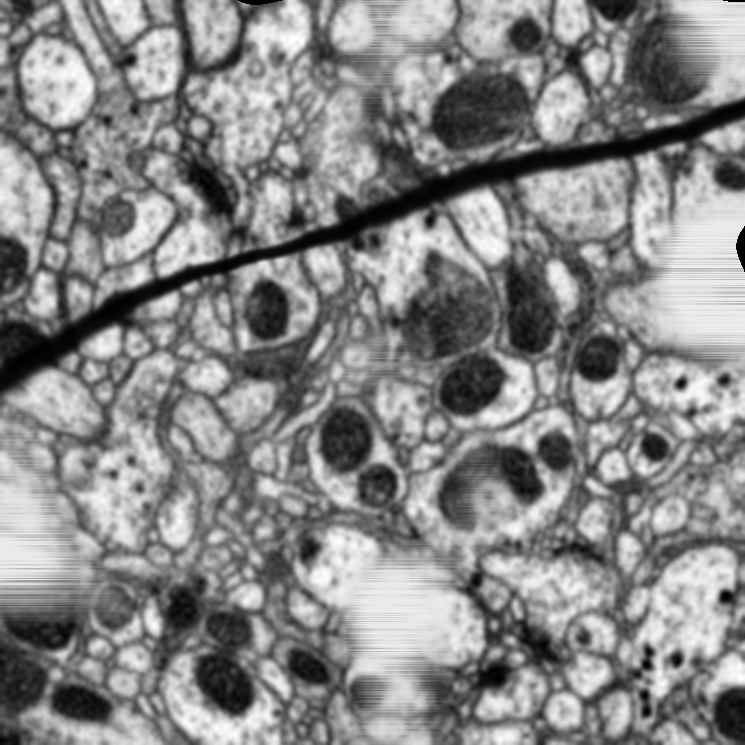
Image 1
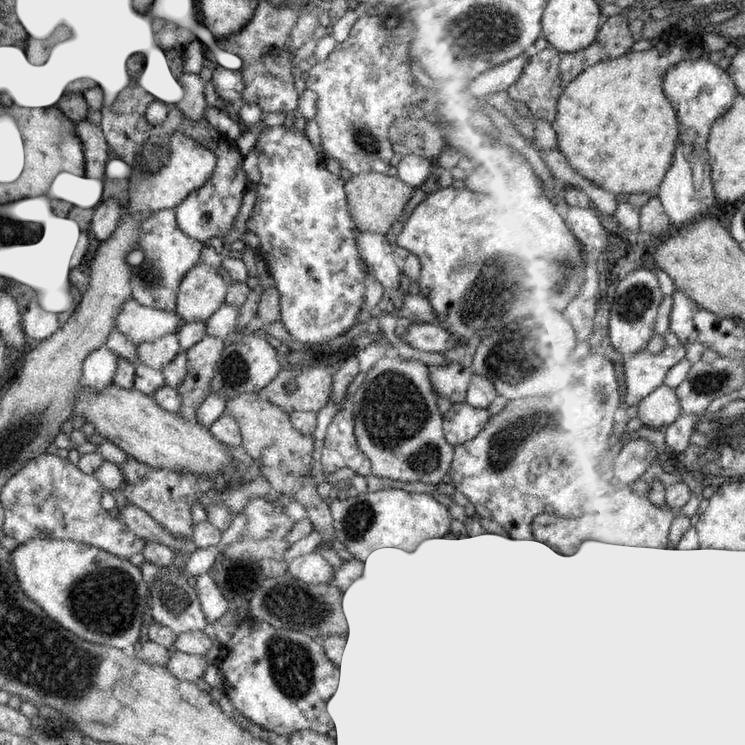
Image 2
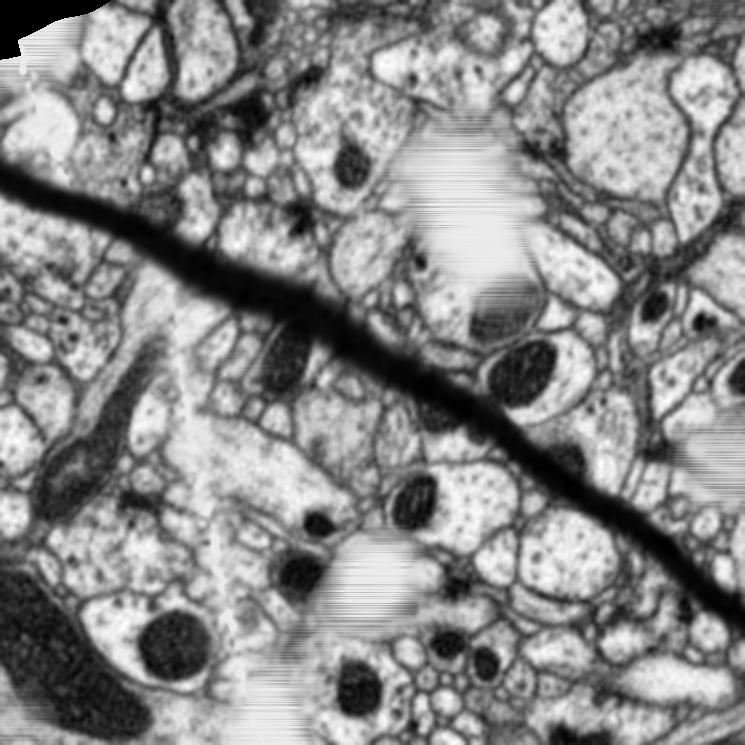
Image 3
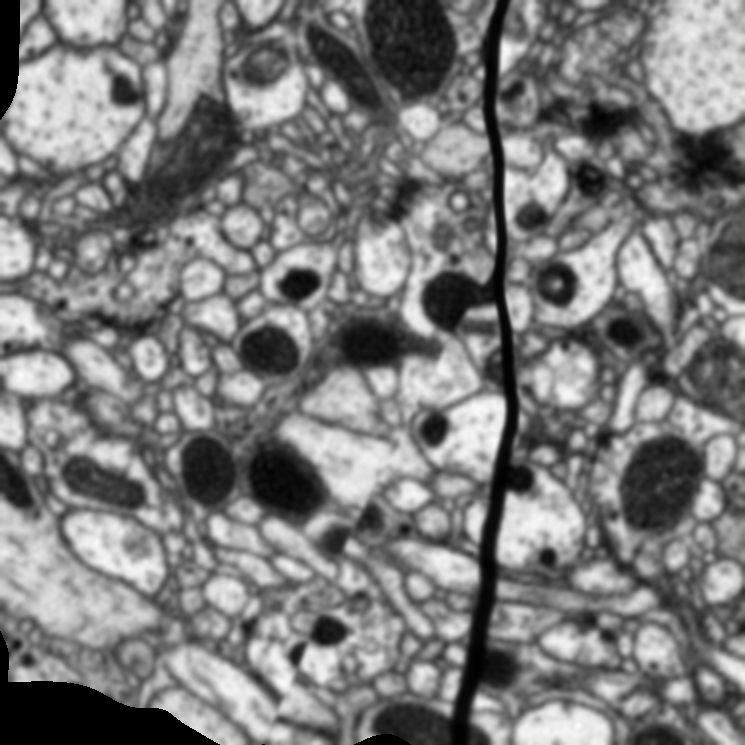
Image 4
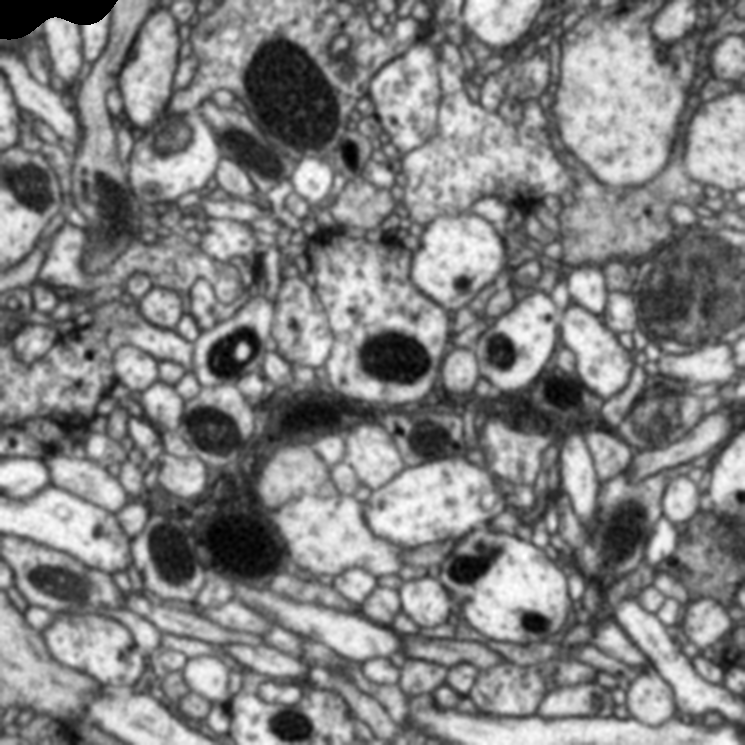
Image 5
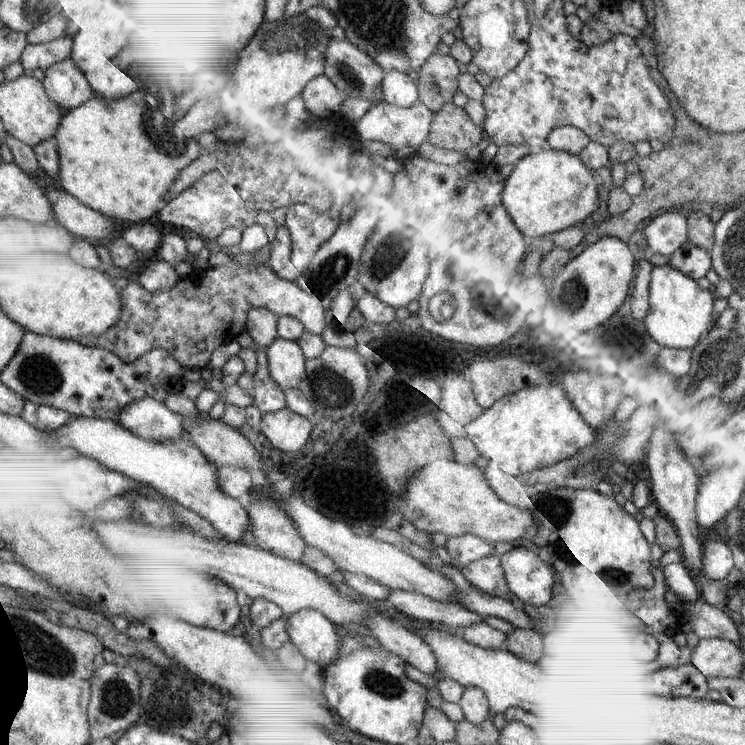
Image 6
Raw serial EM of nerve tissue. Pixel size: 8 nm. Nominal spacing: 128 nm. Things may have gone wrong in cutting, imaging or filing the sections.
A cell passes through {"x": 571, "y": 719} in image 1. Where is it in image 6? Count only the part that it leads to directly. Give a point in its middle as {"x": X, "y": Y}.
{"x": 713, "y": 657}

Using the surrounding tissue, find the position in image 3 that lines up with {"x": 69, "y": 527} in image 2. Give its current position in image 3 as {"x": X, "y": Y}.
{"x": 123, "y": 573}

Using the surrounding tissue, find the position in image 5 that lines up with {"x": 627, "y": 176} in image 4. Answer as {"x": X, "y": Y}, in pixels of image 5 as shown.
{"x": 551, "y": 234}

